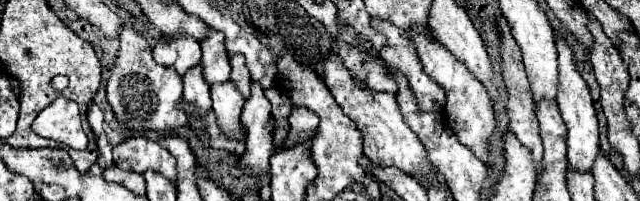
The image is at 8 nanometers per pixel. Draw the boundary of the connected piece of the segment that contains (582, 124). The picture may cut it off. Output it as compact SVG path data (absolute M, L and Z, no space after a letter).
M555 37L555 39L557 39L557 53L559 53L559 89L561 89L557 103L559 103L561 117L567 125L567 131L569 131L569 135L567 135L567 161L569 161L571 169L581 171L581 173L589 173L593 167L593 161L599 155L599 125L597 125L591 93L575 69L573 51L569 49L569 45L561 37Z

